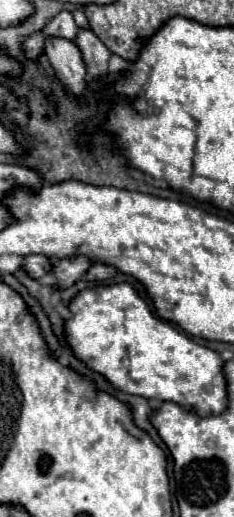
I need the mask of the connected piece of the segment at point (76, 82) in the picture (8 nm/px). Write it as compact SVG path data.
M59 36L45 38L45 54L71 94L85 90L85 66L75 42Z

